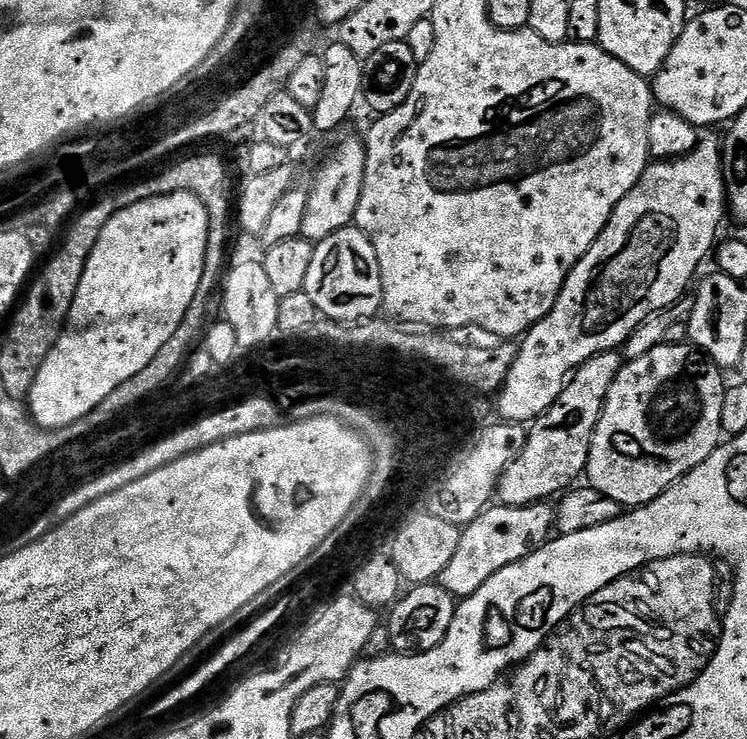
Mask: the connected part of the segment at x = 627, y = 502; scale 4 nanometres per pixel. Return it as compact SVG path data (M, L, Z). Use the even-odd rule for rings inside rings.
M687 343L660 344L650 354L629 360L619 374L604 400L604 409L592 435L588 455L586 480L606 498L614 498L625 509L641 508L654 502L671 484L686 475L694 466L706 462L710 454L722 443L722 398L726 387L725 373L717 368L703 352Z

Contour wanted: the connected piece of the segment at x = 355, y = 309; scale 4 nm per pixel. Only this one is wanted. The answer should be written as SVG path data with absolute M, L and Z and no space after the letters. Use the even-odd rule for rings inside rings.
M349 226L319 241L312 249L304 292L310 294L310 302L314 302L321 317L343 324L355 324L375 317L381 311L384 295L378 254L374 254L368 235L355 226Z

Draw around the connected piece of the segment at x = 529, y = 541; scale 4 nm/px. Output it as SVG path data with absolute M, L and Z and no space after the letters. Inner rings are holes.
M548 502L517 508L501 503L488 506L462 528L458 554L450 558L450 566L442 570L438 583L454 597L473 596L483 584L494 578L494 574L498 574L498 570L506 570L506 566L524 560L548 543L555 528L556 514L553 505Z

